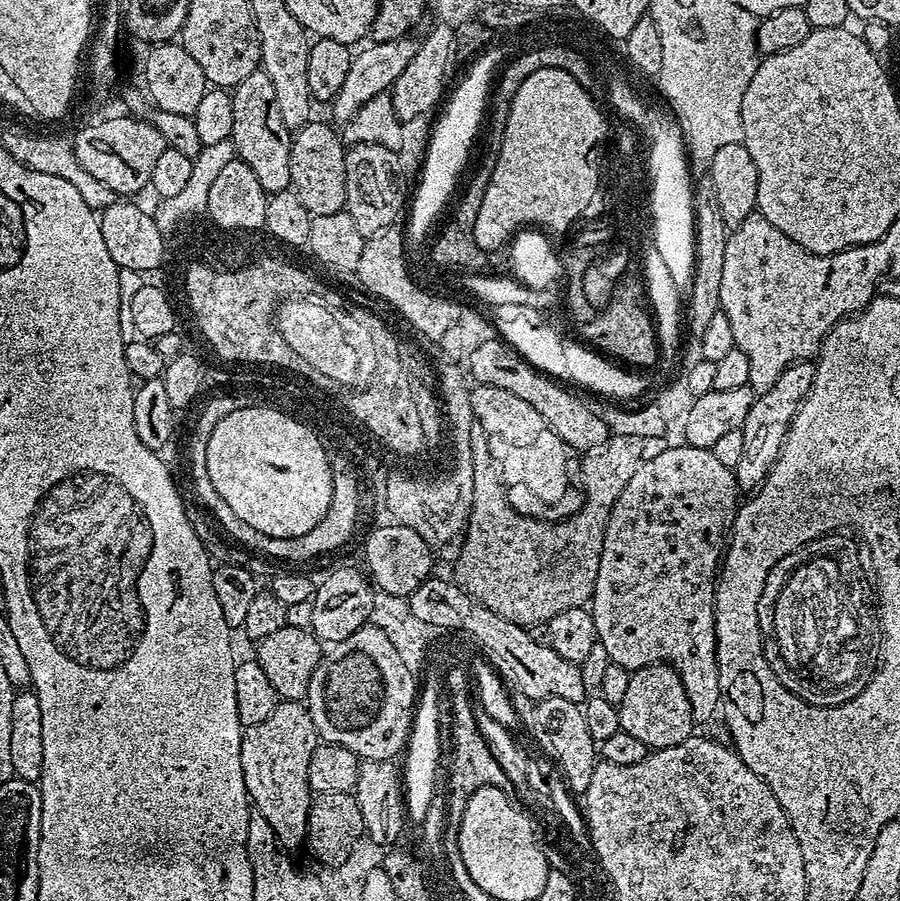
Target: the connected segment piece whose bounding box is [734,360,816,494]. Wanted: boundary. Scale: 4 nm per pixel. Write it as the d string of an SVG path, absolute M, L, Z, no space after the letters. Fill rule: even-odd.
M799 360L786 366L786 370L778 374L778 382L774 382L774 386L766 390L766 394L757 396L750 406L750 414L746 414L746 422L740 428L742 430L742 459L734 470L736 486L741 493L751 493L759 488L762 481L768 477L768 471L774 466L782 442L790 430L790 422L794 414L798 414L800 404L806 398L806 394L810 394L815 369L815 363L812 360Z

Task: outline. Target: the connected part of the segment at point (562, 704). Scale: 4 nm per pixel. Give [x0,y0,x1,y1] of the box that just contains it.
[532,698,598,794]

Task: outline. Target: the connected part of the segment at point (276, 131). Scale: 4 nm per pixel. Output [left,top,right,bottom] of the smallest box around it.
[231,70,293,193]

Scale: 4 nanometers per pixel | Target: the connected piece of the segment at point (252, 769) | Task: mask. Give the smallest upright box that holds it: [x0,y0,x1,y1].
[242,700,318,850]

